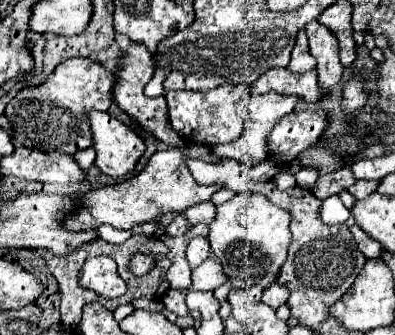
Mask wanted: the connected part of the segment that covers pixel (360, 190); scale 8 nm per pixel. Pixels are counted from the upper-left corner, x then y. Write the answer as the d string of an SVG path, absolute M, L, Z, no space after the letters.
M359 180L359 182L355 182L355 184L349 188L349 192L353 194L355 200L361 200L361 198L369 196L371 192L375 192L377 186L379 186L377 180L371 180L371 182L369 182L369 180Z

